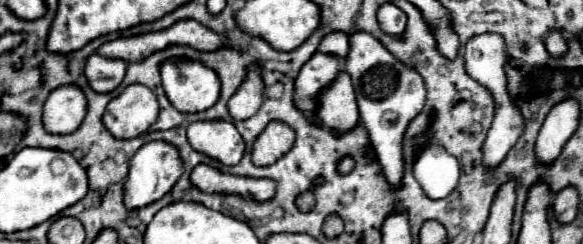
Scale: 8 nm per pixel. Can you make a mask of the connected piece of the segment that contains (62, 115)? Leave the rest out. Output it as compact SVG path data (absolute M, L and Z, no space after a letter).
M76 85L58 87L44 103L42 125L48 133L66 135L78 129L86 115L86 97Z

